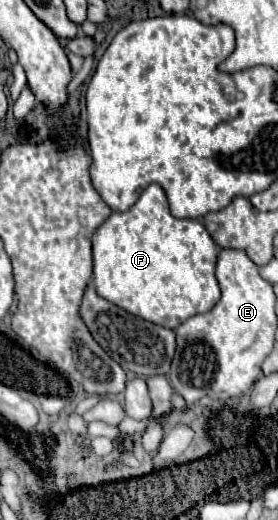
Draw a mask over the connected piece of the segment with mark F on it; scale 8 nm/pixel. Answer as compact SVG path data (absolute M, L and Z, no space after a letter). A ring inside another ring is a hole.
M156 183L148 185L132 209L124 213L112 213L94 233L94 285L96 293L106 301L126 309L128 313L142 317L150 323L176 329L192 315L210 311L220 299L220 285L214 277L220 247L208 235L206 227L198 221L180 221L170 215L164 189Z

